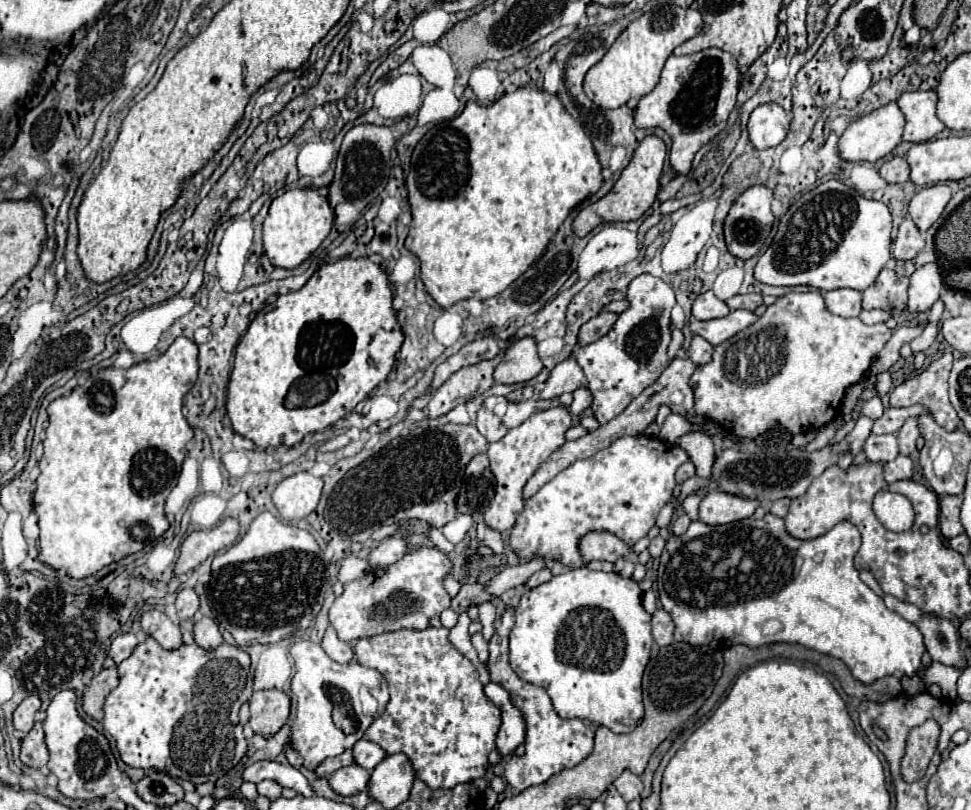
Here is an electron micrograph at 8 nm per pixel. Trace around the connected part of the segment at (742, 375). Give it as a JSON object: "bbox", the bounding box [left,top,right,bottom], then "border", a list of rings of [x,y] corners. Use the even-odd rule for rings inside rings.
{"bbox":[689,290,891,438],"border":[[[817,290],[803,294],[791,292],[777,298],[753,326],[715,346],[711,362],[697,366],[689,380],[695,394],[695,414],[713,420],[741,438],[755,438],[773,428],[783,428],[789,434],[811,428],[817,430],[835,418],[835,408],[839,410],[839,400],[845,390],[867,374],[871,362],[889,338],[891,330],[885,324],[867,326],[859,318],[831,314]]]}

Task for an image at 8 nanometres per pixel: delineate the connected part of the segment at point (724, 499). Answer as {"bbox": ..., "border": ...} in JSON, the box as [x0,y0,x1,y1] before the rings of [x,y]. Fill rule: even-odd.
{"bbox":[699,490,759,526],"border":[[[709,490],[699,504],[699,520],[711,526],[729,524],[753,516],[759,500],[749,500],[741,494],[727,494],[723,490]]]}

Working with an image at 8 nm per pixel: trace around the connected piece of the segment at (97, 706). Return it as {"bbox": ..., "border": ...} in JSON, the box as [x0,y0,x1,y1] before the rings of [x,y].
{"bbox":[83,668,119,720],"border":[[[103,668],[97,676],[93,676],[91,684],[83,694],[83,710],[95,720],[103,718],[103,702],[113,688],[117,688],[119,676],[117,668]]]}

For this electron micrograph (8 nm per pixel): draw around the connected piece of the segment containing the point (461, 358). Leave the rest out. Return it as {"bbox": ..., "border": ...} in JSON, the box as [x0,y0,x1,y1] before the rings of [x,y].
{"bbox":[429,338,501,394],"border":[[[481,338],[481,340],[473,340],[469,344],[465,344],[457,354],[453,354],[451,358],[447,358],[445,362],[441,362],[435,370],[433,382],[429,386],[429,394],[433,394],[453,372],[457,372],[463,366],[471,366],[477,364],[481,360],[491,360],[501,352],[497,340],[493,338]]]}

